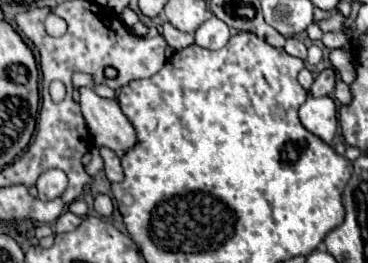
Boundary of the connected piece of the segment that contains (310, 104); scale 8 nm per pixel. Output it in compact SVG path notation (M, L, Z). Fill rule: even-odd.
M308 97L300 107L300 121L324 143L332 143L338 129L334 101L330 97Z

